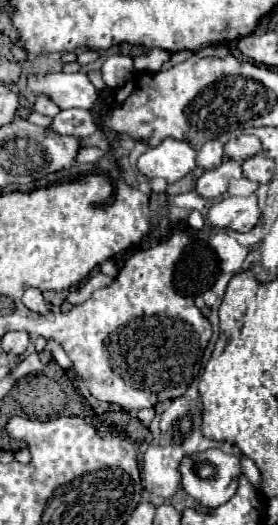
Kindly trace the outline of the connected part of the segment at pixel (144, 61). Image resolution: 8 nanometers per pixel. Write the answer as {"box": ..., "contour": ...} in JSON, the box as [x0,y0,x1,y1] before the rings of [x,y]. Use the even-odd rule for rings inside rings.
{"box":[134,48,170,72],"contour":[[[154,48],[154,50],[150,50],[150,54],[134,58],[134,68],[138,72],[158,72],[164,66],[164,62],[168,62],[168,58],[170,58],[168,50]]]}

